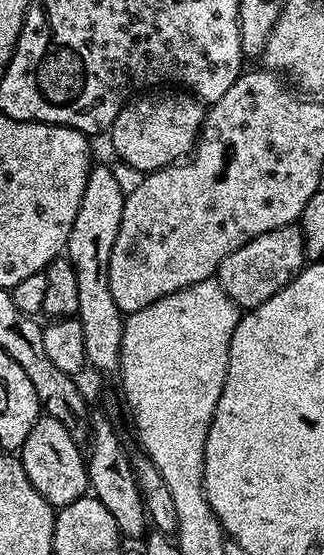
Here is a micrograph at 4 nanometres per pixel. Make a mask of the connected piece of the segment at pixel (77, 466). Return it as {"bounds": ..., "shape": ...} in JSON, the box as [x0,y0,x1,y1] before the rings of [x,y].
{"bounds":[19,414,89,509],"shape":[[[42,414],[35,421],[27,441],[23,441],[19,452],[27,481],[39,489],[41,496],[55,509],[70,505],[77,498],[83,498],[89,491],[89,469],[82,448],[73,440],[69,430],[57,419]]]}

